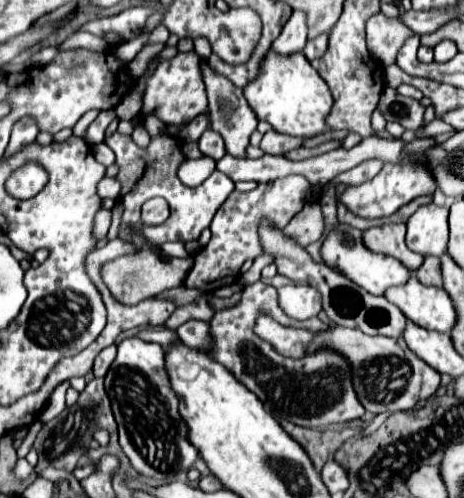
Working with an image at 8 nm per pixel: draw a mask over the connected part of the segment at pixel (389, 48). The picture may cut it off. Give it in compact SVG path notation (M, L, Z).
M377 14L373 16L373 20L367 22L367 48L371 56L383 66L395 62L399 48L409 36L413 36L413 30L405 28L399 18L387 18L383 14Z

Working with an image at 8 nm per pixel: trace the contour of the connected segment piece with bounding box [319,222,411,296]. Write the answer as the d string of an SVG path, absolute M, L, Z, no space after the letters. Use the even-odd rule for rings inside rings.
M335 224L329 234L325 236L323 244L321 244L321 258L325 264L329 264L329 268L341 272L343 276L347 276L349 280L357 282L361 288L365 288L371 294L381 296L387 288L391 286L401 286L411 278L411 272L397 262L393 256L385 256L385 254L377 254L377 252L369 252L363 242L361 242L361 230L357 228L349 228L347 224Z

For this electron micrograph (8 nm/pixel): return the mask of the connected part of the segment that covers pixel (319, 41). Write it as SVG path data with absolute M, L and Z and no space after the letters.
M321 34L321 36L317 36L313 42L307 42L303 54L305 54L309 60L321 58L321 56L325 54L325 48L327 48L327 42L329 42L327 38L329 38L329 34Z

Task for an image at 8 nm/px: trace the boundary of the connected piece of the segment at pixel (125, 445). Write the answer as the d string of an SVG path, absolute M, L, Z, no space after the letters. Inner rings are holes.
M125 338L117 344L117 358L113 360L107 376L105 376L105 388L113 404L113 414L119 424L119 444L127 458L131 460L133 468L143 476L153 476L161 480L169 480L175 472L189 470L191 464L199 458L197 450L187 438L187 426L183 418L177 412L177 396L169 386L167 372L163 370L165 364L165 350L159 344L141 342L141 338Z

